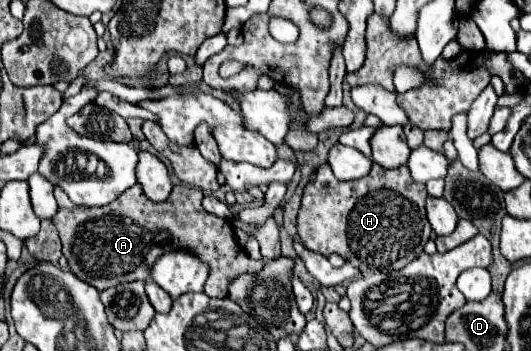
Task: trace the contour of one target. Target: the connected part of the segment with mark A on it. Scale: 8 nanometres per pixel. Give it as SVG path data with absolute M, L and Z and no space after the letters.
M138 183L104 207L76 205L60 187L54 189L54 197L58 201L58 213L52 217L52 223L58 227L62 253L72 273L98 291L128 281L146 281L154 261L176 249L188 249L194 257L208 263L210 275L204 293L216 299L226 297L228 283L234 277L262 269L262 261L250 259L236 241L232 221L216 217L202 207L204 193L196 187L174 185L164 203L152 203Z

